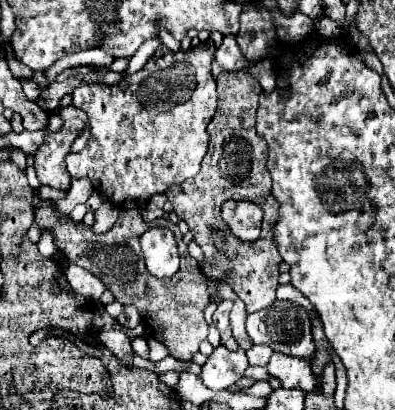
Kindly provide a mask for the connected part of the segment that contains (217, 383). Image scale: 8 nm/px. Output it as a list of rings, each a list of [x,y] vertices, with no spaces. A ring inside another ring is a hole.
[[[216,347],[212,355],[208,355],[206,363],[202,365],[200,379],[208,389],[222,391],[226,387],[232,387],[248,369],[248,361],[242,349],[230,351],[226,347]]]

